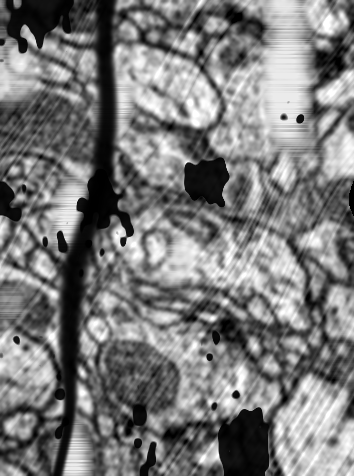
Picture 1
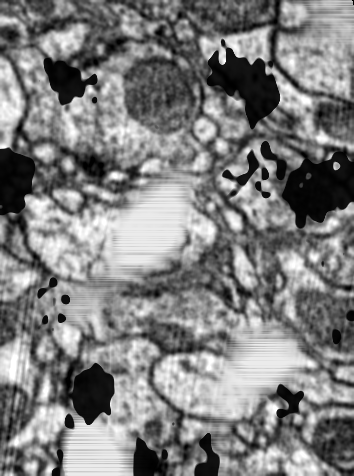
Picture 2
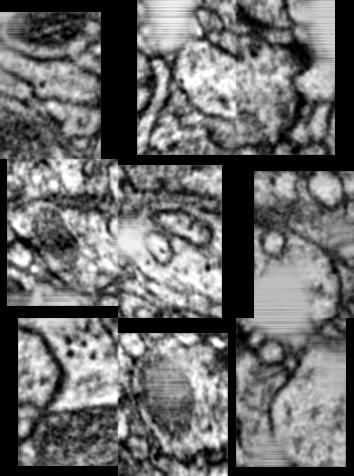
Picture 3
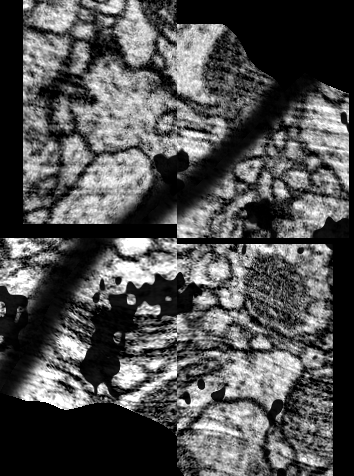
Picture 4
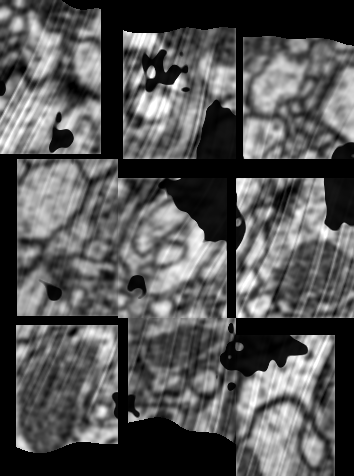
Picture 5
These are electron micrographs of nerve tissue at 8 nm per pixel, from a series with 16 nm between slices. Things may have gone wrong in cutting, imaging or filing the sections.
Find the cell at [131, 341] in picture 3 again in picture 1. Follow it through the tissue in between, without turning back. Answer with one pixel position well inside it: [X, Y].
[98, 328]

